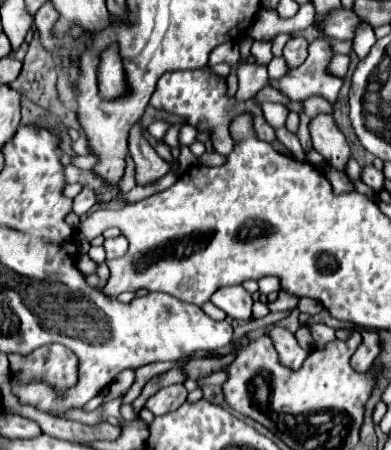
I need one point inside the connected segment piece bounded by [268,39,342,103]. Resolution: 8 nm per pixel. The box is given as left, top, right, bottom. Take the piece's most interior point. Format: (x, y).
(310, 78)

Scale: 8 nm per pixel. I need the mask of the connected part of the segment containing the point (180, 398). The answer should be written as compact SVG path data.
M168 385L162 387L158 393L148 397L146 409L150 409L154 415L166 415L170 411L176 411L184 401L186 401L186 387L184 385Z

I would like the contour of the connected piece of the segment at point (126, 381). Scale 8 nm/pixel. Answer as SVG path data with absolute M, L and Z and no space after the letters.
M122 371L122 373L116 377L116 381L110 385L110 393L104 397L102 405L108 403L108 401L112 401L112 399L116 399L116 397L120 397L122 393L126 393L132 383L134 383L134 371Z

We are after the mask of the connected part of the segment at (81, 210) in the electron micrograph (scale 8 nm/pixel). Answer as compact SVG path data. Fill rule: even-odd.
M82 185L82 191L74 197L74 213L86 215L96 203L98 203L98 193L92 187Z

